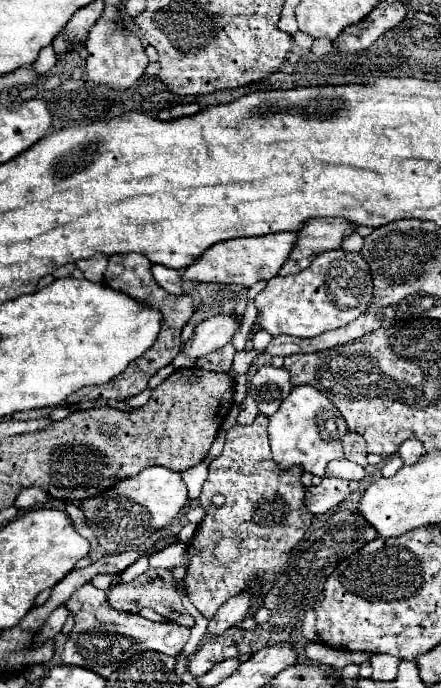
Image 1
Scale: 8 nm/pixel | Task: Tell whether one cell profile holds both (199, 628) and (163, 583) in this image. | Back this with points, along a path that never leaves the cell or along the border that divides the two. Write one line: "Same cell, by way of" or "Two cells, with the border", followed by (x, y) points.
Two cells, with the border (176, 582), (175, 584), (177, 586), (177, 591), (181, 596), (183, 605), (195, 620), (195, 625), (191, 627)

